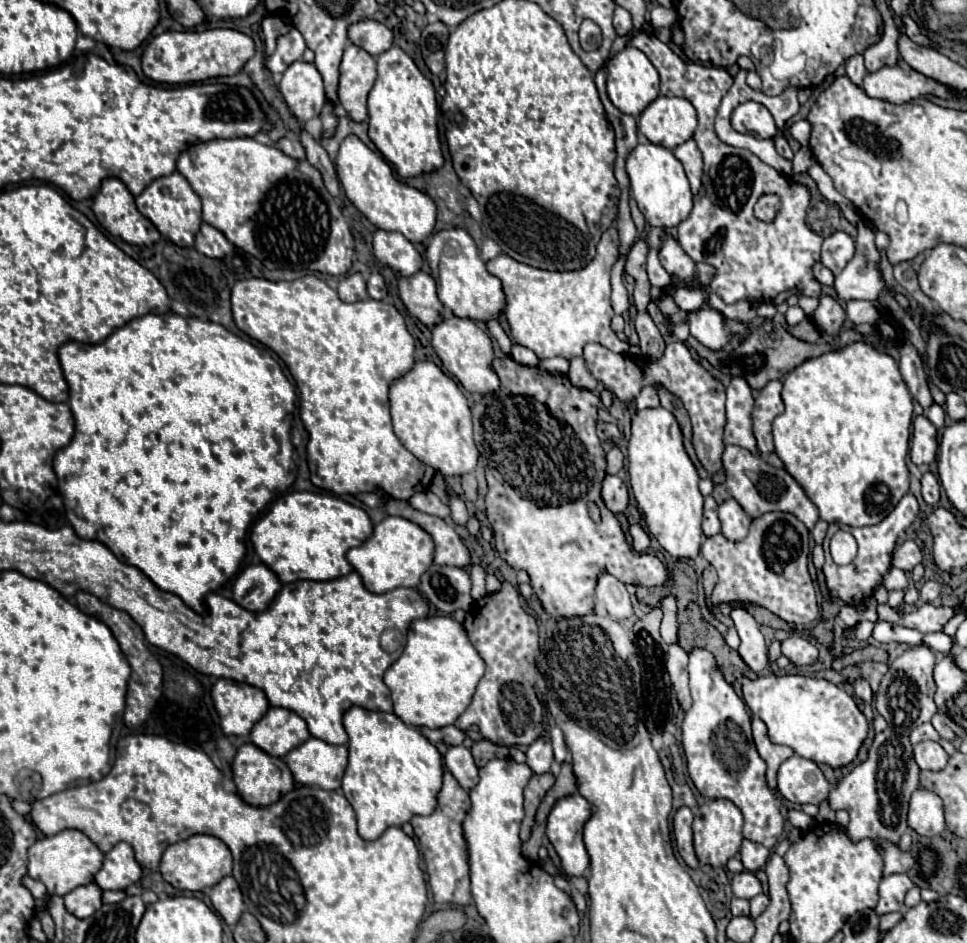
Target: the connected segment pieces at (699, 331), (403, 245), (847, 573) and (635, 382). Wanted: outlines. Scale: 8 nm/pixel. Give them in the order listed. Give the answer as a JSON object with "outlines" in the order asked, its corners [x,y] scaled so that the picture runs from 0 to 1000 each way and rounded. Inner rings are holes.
{"outlines":[[[[720,329],[711,335],[714,354],[734,371],[749,369],[755,358],[765,354],[772,357],[776,349],[766,341],[756,338],[749,340],[740,329]]],[[[387,246],[387,269],[393,278],[412,286],[416,293],[424,293],[434,286],[436,271],[430,267],[424,255],[420,255],[414,246]]],[[[937,524],[931,534],[908,556],[908,558],[893,558],[893,560],[881,560],[881,558],[875,558],[871,562],[877,562],[885,573],[887,573],[887,598],[881,596],[877,600],[867,600],[860,596],[858,592],[858,585],[856,585],[856,575],[858,575],[858,568],[869,560],[869,558],[858,558],[856,566],[854,566],[854,573],[852,573],[852,585],[854,585],[854,598],[852,598],[852,609],[854,609],[854,619],[860,628],[860,632],[865,634],[871,634],[875,641],[889,641],[896,632],[900,632],[904,628],[904,624],[912,617],[912,611],[920,604],[920,596],[922,596],[922,585],[925,585],[925,579],[927,579],[927,560],[937,560],[945,554],[949,545],[949,532],[943,524]]],[[[699,361],[689,367],[689,373],[685,380],[672,384],[672,382],[660,382],[649,375],[635,375],[633,371],[618,367],[618,365],[606,365],[602,375],[608,394],[625,407],[627,414],[635,418],[637,424],[641,424],[645,431],[656,426],[656,422],[662,418],[666,409],[687,409],[691,416],[699,418],[716,448],[716,471],[722,481],[722,488],[730,496],[732,505],[738,509],[738,513],[747,513],[751,509],[749,494],[747,494],[747,479],[749,479],[749,452],[751,452],[751,437],[749,437],[749,409],[745,403],[740,403],[732,392],[726,390],[724,384],[716,380],[714,369]]]]}

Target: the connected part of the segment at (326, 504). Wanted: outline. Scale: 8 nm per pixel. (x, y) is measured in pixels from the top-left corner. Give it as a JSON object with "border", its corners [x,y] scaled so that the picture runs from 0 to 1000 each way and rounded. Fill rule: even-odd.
{"border":[[[298,522],[294,526],[287,526],[273,543],[273,547],[261,558],[259,575],[267,592],[287,611],[292,619],[300,619],[308,615],[339,617],[358,611],[364,604],[364,600],[358,594],[358,585],[366,579],[372,579],[383,568],[383,562],[385,562],[385,554],[381,545],[374,539],[360,534],[350,526],[325,524],[325,522]]]}

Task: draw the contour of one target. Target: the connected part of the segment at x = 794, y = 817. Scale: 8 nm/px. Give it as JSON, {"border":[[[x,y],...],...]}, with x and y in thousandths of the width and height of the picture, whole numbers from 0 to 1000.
{"border":[[[816,858],[814,865],[822,878],[831,878],[836,874],[836,865],[829,859]]]}

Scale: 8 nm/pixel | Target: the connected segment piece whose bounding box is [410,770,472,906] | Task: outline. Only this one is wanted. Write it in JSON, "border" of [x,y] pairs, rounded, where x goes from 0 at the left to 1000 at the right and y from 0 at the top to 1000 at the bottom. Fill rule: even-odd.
{"border":[[[459,817],[459,829],[451,844],[453,853],[445,865],[428,865],[424,870],[428,884],[432,887],[432,901],[438,908],[443,937],[453,959],[486,959],[486,927],[484,927],[484,903],[482,893],[478,891],[478,870],[482,859],[486,857],[484,840],[472,829],[472,825]]]}

